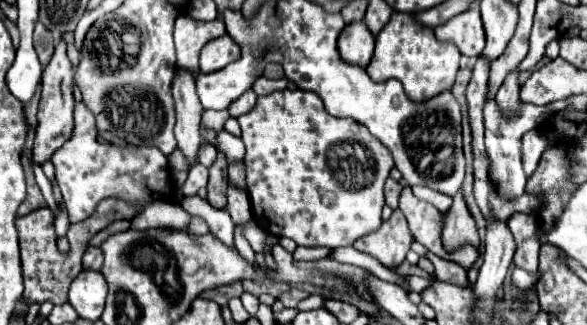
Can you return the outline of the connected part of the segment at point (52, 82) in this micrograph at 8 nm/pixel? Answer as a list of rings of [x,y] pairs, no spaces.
[[[60,38],[56,42],[56,52],[50,60],[50,64],[44,68],[42,74],[42,98],[38,106],[38,126],[34,136],[34,148],[32,148],[32,162],[42,166],[50,156],[56,152],[56,148],[62,146],[64,140],[68,140],[68,134],[72,134],[72,110],[74,110],[74,98],[72,98],[72,86],[74,86],[74,68],[66,56],[66,40]]]

